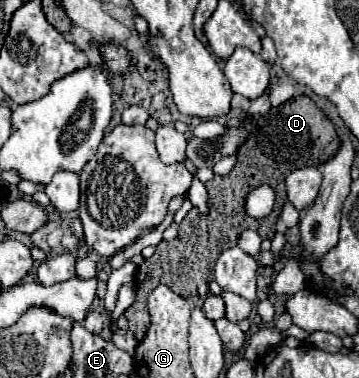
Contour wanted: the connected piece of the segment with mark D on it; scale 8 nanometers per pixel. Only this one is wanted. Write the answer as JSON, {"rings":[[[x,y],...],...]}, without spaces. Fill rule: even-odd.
{"rings":[[[294,96],[288,102],[284,102],[278,108],[272,108],[264,118],[256,122],[254,136],[248,138],[248,142],[242,146],[242,150],[236,156],[236,164],[226,176],[214,176],[210,182],[206,182],[212,212],[208,218],[202,218],[196,208],[192,208],[182,224],[178,226],[178,236],[174,240],[162,241],[156,246],[156,252],[152,258],[146,258],[138,270],[136,270],[136,302],[126,310],[130,332],[138,338],[138,342],[144,338],[150,322],[148,322],[147,298],[148,294],[158,284],[168,284],[174,288],[174,282],[170,282],[172,276],[182,276],[188,272],[194,278],[194,284],[198,288],[198,294],[208,292],[208,284],[214,280],[214,262],[222,254],[222,250],[228,250],[238,244],[238,238],[244,230],[252,228],[262,238],[272,238],[274,224],[282,212],[284,206],[284,178],[296,170],[306,166],[318,166],[326,160],[330,160],[340,146],[340,140],[336,136],[336,130],[332,122],[324,116],[324,112],[308,98],[308,96]],[[268,184],[276,192],[276,202],[272,212],[266,218],[254,220],[246,214],[246,196],[262,186]],[[190,218],[190,220],[188,220]]]}

